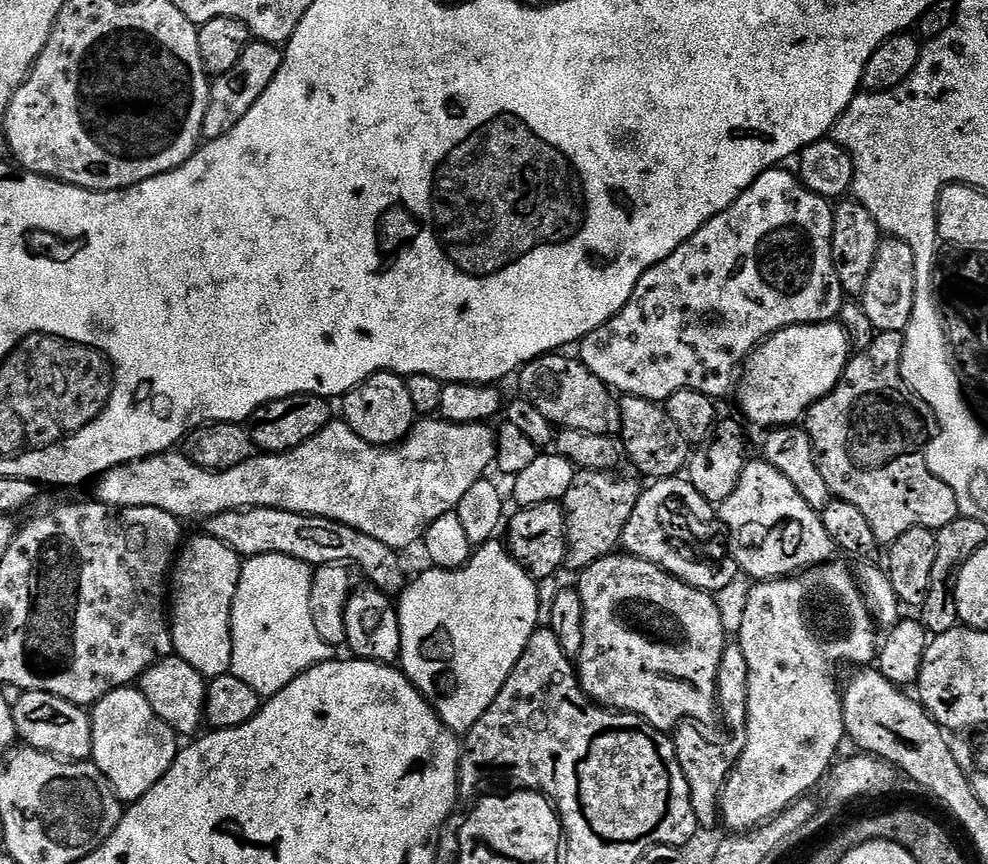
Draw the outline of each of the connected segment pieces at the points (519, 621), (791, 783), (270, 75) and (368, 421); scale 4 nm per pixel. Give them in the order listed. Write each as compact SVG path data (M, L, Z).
M489 542L481 544L473 551L471 558L467 564L463 564L460 568L438 568L429 567L429 572L424 572L416 581L409 583L407 587L399 593L398 611L400 614L400 633L402 634L402 646L400 647L400 655L398 657L399 667L402 669L408 680L411 681L423 696L428 697L434 702L436 712L440 715L448 728L457 734L466 734L478 722L478 718L482 718L490 710L490 706L494 702L494 698L498 698L498 694L502 690L502 686L506 686L506 678L510 678L510 674L514 670L514 666L518 662L518 658L522 658L522 654L526 650L526 646L530 642L530 638L534 633L540 620L540 592L537 581L525 570L520 561L513 558L512 553L508 551L503 543Z
M829 562L826 564L817 564L814 568L805 568L803 572L796 573L795 576L786 576L779 580L762 580L753 583L752 589L748 592L748 597L744 600L744 613L740 616L740 636L738 642L742 646L742 654L746 654L746 666L750 666L750 682L748 683L748 737L746 738L746 746L744 752L736 759L735 764L732 765L732 773L728 775L728 780L724 784L724 791L720 796L720 819L723 827L728 827L727 831L732 834L739 834L754 828L759 828L760 825L765 824L767 820L772 820L780 812L787 810L790 805L796 803L798 800L803 800L809 795L808 792L820 779L829 775L830 769L833 767L834 761L837 759L836 751L840 748L840 743L845 743L846 733L844 731L844 697L842 695L841 681L836 681L836 671L839 670L840 664L856 664L855 666L868 666L877 659L878 656L878 640L876 644L876 628L878 629L877 621L874 619L873 613L870 611L870 605L866 599L865 593L862 591L861 581L858 576L855 576L850 569L844 564L836 564L837 562Z
M264 40L249 42L242 58L238 58L238 66L212 80L212 93L204 119L203 139L217 140L222 138L222 134L234 130L234 126L238 126L238 122L242 122L242 118L250 114L250 106L254 106L258 98L262 98L266 86L274 82L283 61L283 51L277 45L268 44Z
M375 372L370 379L364 380L356 388L351 388L342 397L344 404L343 423L349 424L366 442L381 446L395 446L408 437L417 423L418 414L410 398L408 381L394 372Z

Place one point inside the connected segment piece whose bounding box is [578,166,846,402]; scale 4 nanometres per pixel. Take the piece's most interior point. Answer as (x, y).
(765, 263)

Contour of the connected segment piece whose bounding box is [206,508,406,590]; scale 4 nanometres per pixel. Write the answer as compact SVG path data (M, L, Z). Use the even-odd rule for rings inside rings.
M239 508L209 516L207 524L207 535L230 546L230 550L237 552L241 558L282 554L298 558L310 566L347 562L352 566L357 564L372 579L369 581L381 590L400 590L406 584L404 568L400 565L401 553L397 549L334 518L291 512L282 508Z

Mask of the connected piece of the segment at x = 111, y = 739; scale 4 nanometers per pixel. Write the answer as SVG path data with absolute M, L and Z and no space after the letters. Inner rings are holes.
M129 686L107 692L101 700L96 701L90 715L95 739L104 740L104 773L113 782L119 781L120 768L142 763L147 752L160 752L161 765L167 766L172 763L172 757L178 751L178 744L175 744L175 740L178 740L177 733L173 732L166 721L156 717L139 687Z

